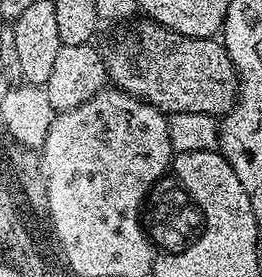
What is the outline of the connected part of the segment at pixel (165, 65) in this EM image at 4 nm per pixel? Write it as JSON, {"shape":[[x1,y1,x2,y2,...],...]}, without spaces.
{"shape":[[143,22,132,31,132,51,126,44,120,43,113,49,112,56,107,56,108,78,115,86,158,108,167,116,178,113,202,113,220,117,236,104,238,76,219,38,199,39,189,35,179,35,177,31,169,31,158,23]]}

